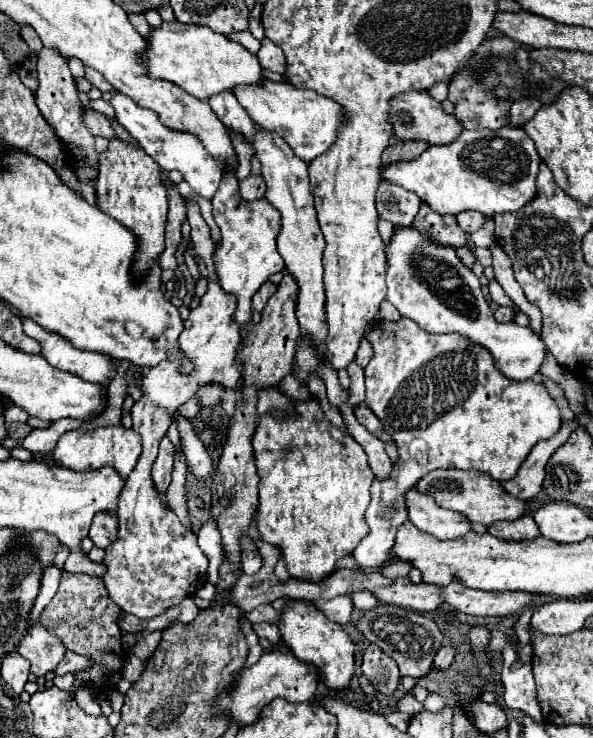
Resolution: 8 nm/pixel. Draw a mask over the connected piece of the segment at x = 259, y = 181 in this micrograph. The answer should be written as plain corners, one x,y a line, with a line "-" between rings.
250,175
248,179
240,181
240,195
242,195
244,201
262,199
262,197
264,197
264,191
266,191
266,183
264,183
262,177

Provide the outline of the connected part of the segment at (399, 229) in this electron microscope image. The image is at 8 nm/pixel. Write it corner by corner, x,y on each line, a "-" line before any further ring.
396,225
390,243
384,247
388,257
386,299
400,311
402,317
416,321
430,333
458,333
472,343
486,347
496,367
512,381
528,381
540,369
546,357
546,345
530,327
520,327
514,321
498,323
488,307
478,277
456,255
454,247
438,247
414,227

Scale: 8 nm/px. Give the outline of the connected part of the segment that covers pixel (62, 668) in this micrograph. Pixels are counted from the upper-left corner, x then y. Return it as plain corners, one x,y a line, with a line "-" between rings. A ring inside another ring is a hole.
66,651
64,659
58,663
58,667
54,669
56,675
66,675
66,673
76,673
80,669
86,669
88,667
88,659
74,653
74,651

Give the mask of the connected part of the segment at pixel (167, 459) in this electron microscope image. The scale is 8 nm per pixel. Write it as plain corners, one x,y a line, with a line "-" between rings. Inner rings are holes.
164,437
162,443
160,443
160,453
158,453
158,457
154,461
154,467
152,467
152,481
154,481
154,485
160,493
164,493
168,489
170,481
172,481
170,475
172,475
174,451
176,449
174,449
172,441
168,437

